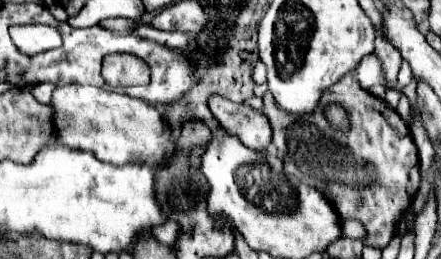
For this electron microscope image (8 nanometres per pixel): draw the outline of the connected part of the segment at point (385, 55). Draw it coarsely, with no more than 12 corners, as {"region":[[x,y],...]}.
{"region":[[376,35],[374,55],[386,87],[396,85],[402,63],[398,49]]}

